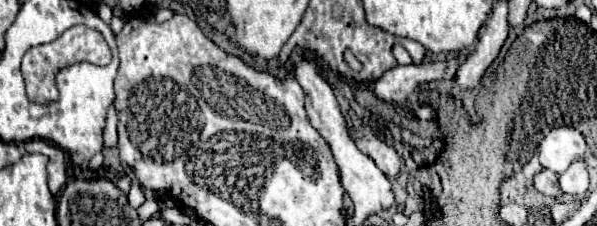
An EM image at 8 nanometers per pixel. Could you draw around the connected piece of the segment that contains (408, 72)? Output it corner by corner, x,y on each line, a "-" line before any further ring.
463,55
453,61
443,63
421,63
417,65
399,65
387,71
379,81
375,81
375,97
387,103
405,103
409,95
421,85
429,81
453,79
457,67
463,63

